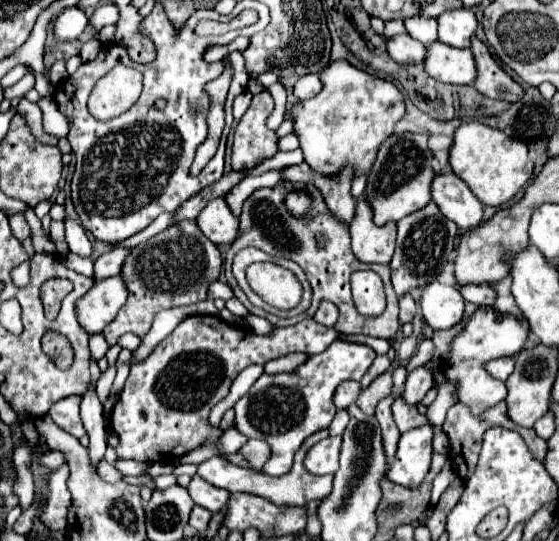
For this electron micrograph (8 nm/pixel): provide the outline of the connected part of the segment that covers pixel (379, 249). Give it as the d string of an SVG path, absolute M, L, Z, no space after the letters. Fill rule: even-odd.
M360 200L356 216L350 224L352 252L364 264L388 264L394 252L396 242L396 224L388 222L386 226L376 226L372 222L370 206Z

